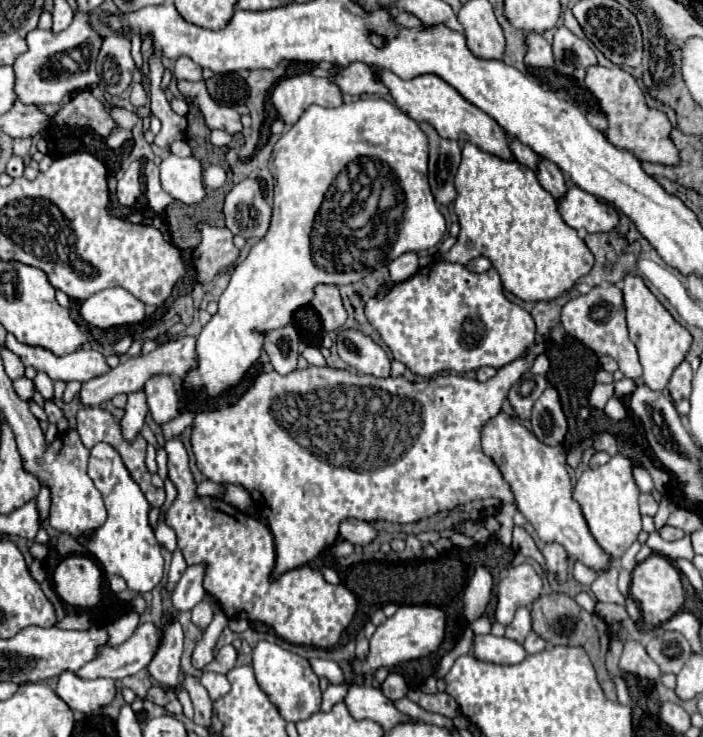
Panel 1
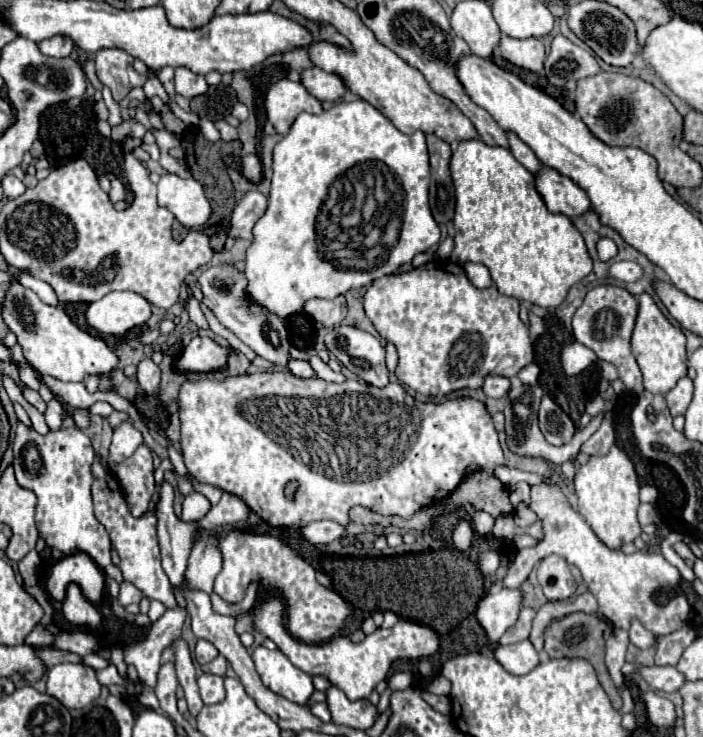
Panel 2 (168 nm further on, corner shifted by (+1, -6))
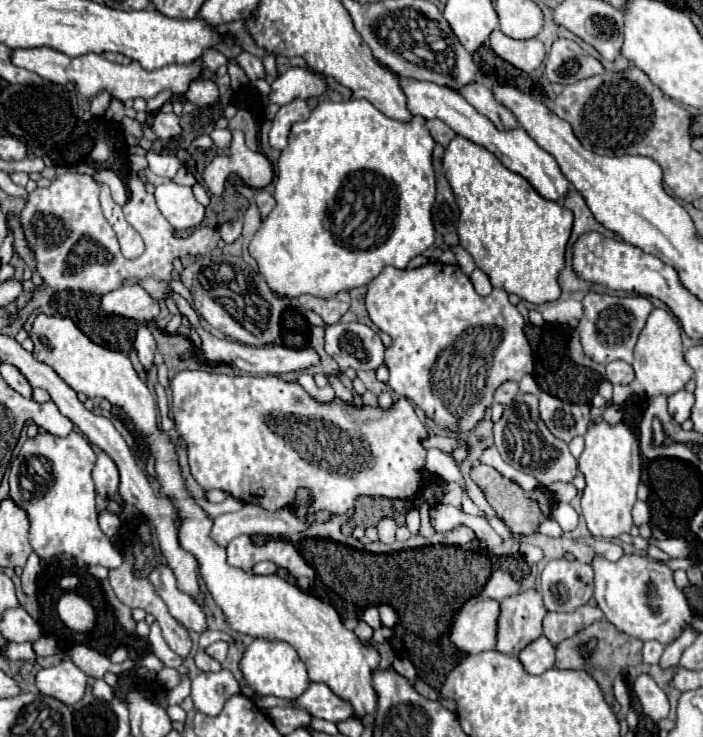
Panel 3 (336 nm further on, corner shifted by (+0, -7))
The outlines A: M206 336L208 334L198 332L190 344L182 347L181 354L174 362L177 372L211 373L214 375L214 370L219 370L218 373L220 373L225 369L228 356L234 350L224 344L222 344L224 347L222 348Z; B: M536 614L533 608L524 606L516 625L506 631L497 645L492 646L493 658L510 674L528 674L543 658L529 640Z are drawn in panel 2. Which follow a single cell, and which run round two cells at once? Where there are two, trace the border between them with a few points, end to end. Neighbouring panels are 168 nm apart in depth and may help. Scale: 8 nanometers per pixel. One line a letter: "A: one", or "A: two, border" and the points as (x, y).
A: one
B: two, border (528, 639), (526, 638), (516, 643), (498, 644)

